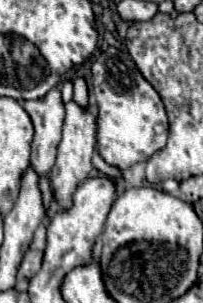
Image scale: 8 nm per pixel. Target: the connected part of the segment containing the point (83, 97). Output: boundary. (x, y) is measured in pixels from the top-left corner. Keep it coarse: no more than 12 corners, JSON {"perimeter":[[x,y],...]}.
{"perimeter":[[82,77],[73,80],[73,100],[89,110],[87,84]]}

